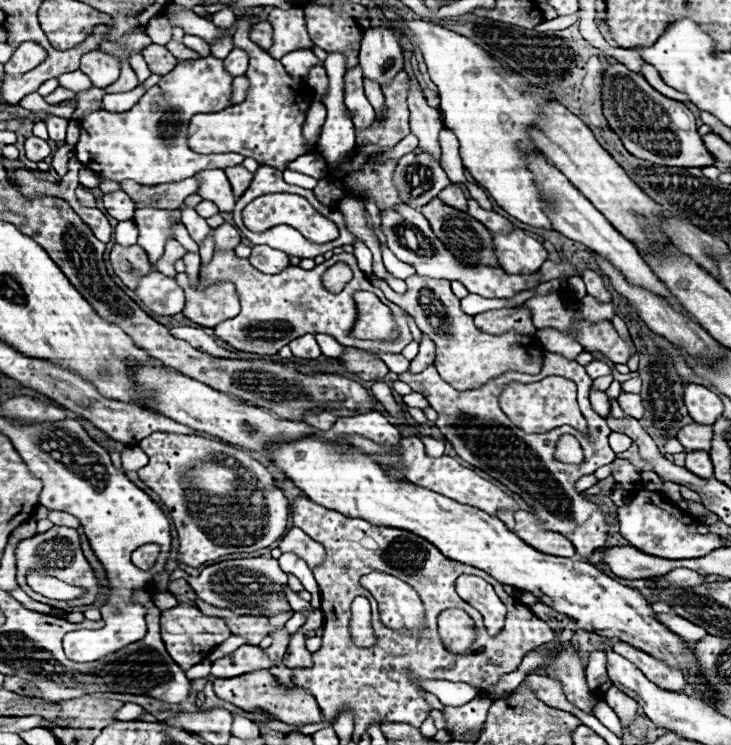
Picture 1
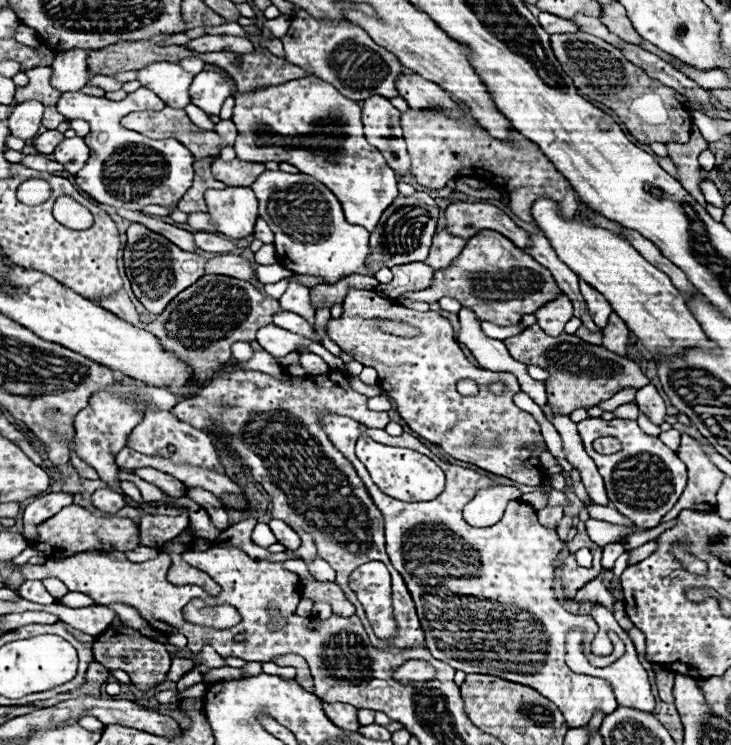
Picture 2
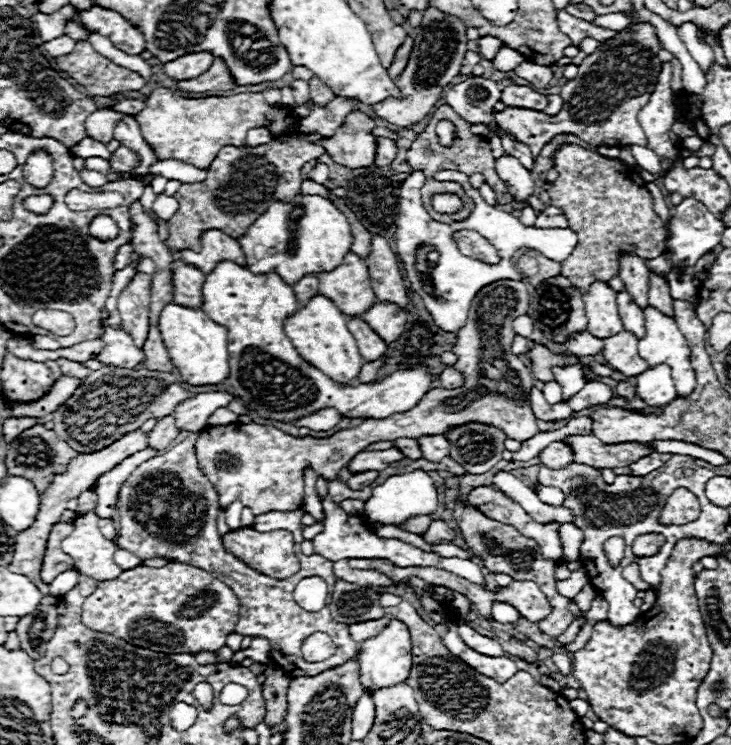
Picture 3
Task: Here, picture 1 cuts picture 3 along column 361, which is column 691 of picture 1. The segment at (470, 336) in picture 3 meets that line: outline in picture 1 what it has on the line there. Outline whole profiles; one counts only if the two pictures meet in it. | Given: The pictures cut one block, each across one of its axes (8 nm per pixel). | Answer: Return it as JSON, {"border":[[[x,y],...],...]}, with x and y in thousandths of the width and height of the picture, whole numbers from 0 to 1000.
{"border":[[[941,569],[927,577],[925,588],[936,599],[938,607],[952,607],[952,604],[971,604],[974,601],[974,572],[960,572],[960,569]]]}

